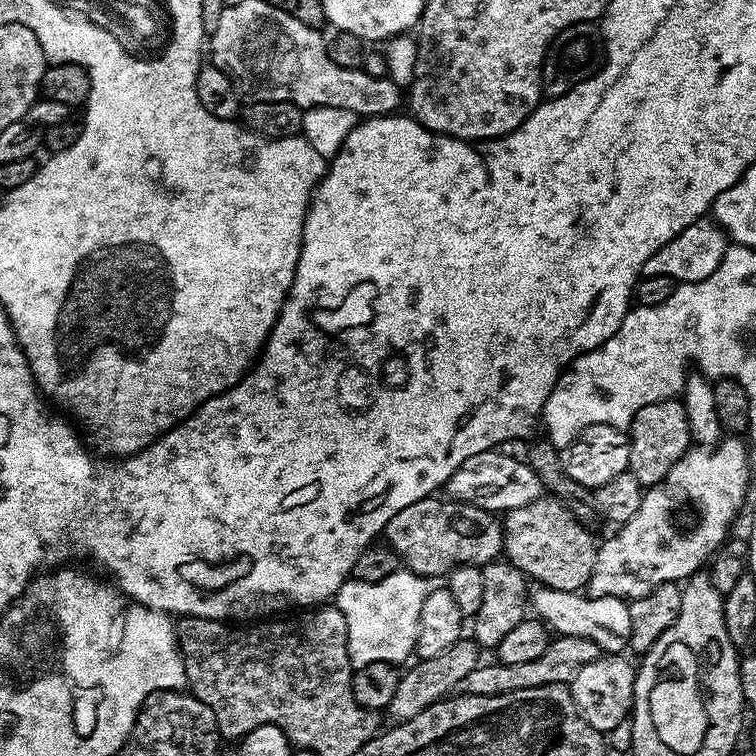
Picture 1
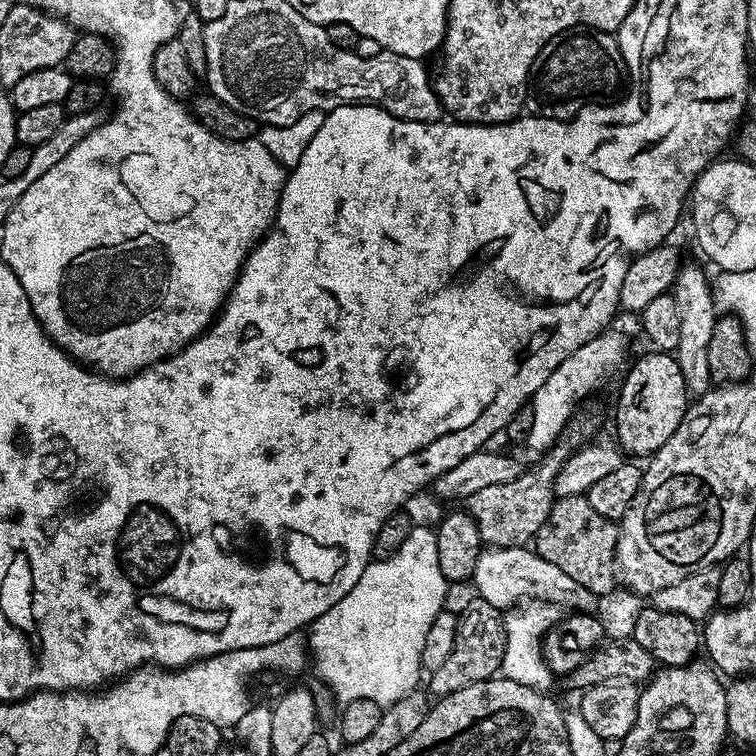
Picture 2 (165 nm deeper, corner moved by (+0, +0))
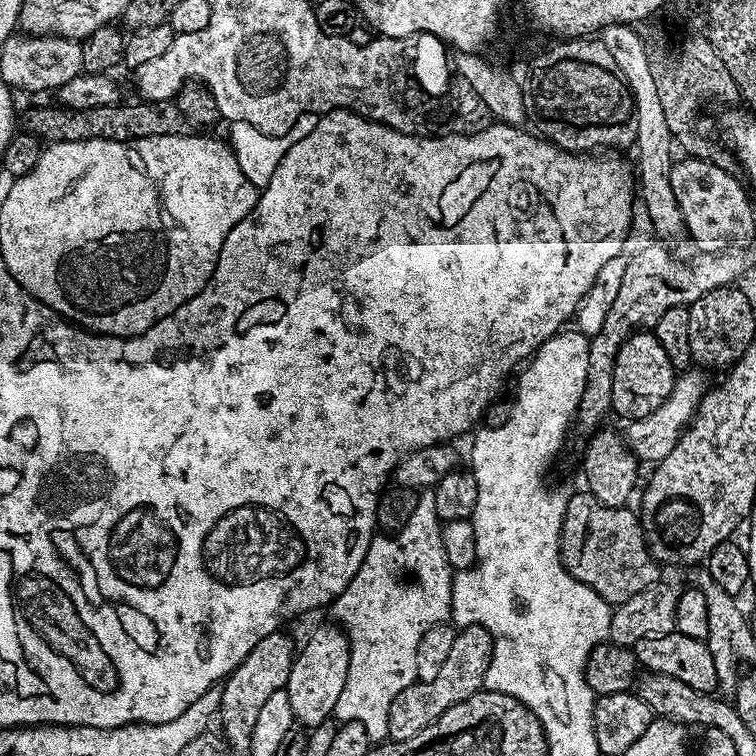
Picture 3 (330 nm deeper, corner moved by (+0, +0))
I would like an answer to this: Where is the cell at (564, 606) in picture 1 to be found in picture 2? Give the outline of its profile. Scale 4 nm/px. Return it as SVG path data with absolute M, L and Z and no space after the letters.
M485 547L478 558L478 566L474 566L474 574L470 581L476 587L475 595L481 600L490 602L490 606L501 610L512 610L521 602L547 602L563 606L568 610L592 612L597 607L598 597L586 586L578 586L574 578L562 574L554 562L546 562L531 547L493 548Z

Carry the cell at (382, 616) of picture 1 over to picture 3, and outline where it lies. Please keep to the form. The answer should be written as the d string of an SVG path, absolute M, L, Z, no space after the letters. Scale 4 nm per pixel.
M434 491L420 492L418 506L410 514L410 522L395 534L373 535L366 550L366 558L354 574L350 586L336 597L330 611L336 615L335 623L348 636L350 666L346 674L346 686L342 686L342 698L338 698L334 716L337 721L357 720L365 724L369 733L385 723L390 714L390 702L406 690L406 686L417 683L418 642L430 626L445 623L452 614L452 577L454 569L446 558L446 550L440 533L442 521L434 506Z

